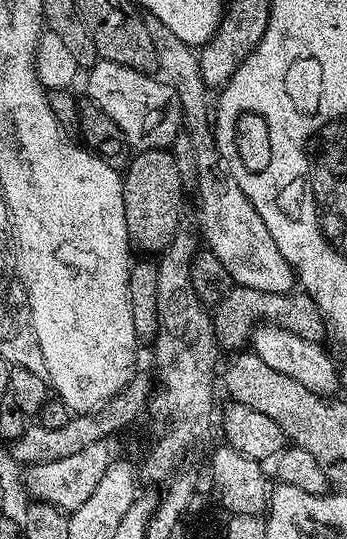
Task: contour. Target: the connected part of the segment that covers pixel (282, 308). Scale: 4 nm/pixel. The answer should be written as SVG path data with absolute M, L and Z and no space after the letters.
M232 287L219 301L215 302L212 313L212 332L215 344L219 348L221 345L224 349L232 349L231 351L243 350L249 344L258 323L292 331L294 335L302 335L302 339L307 341L320 341L324 331L326 332L320 308L303 291L268 294L260 290Z

